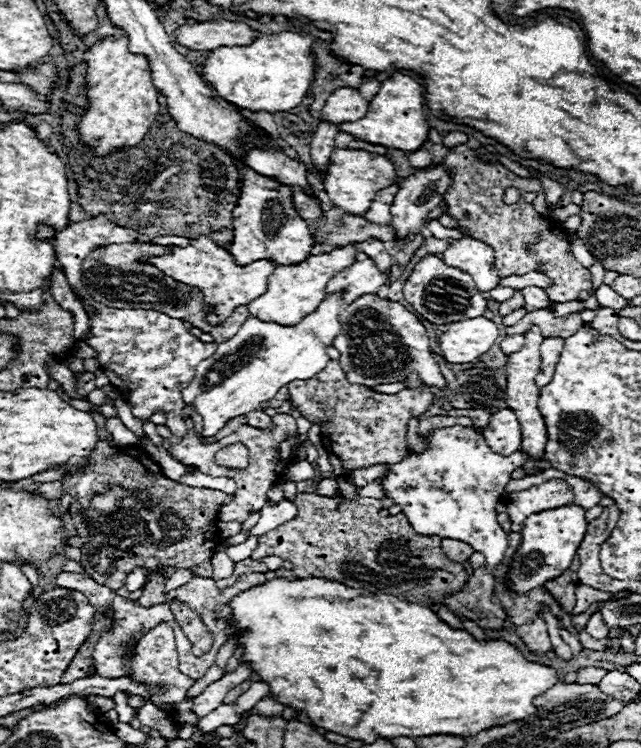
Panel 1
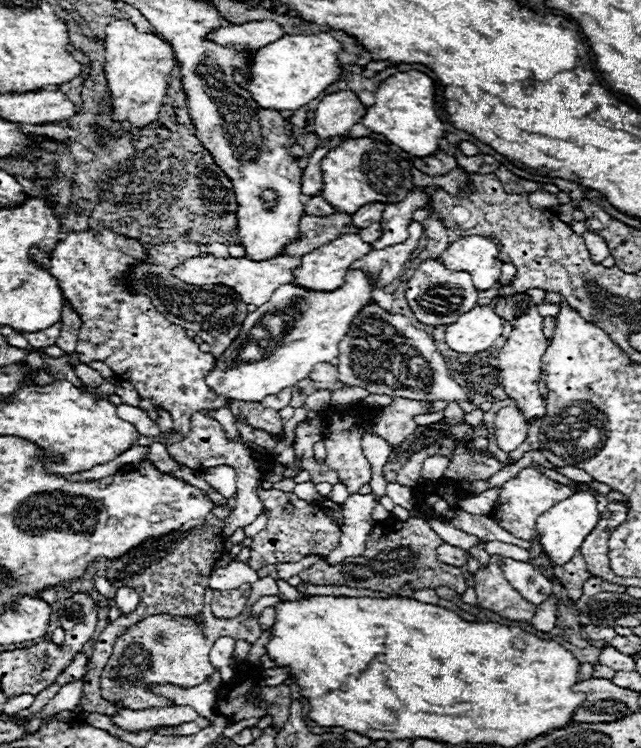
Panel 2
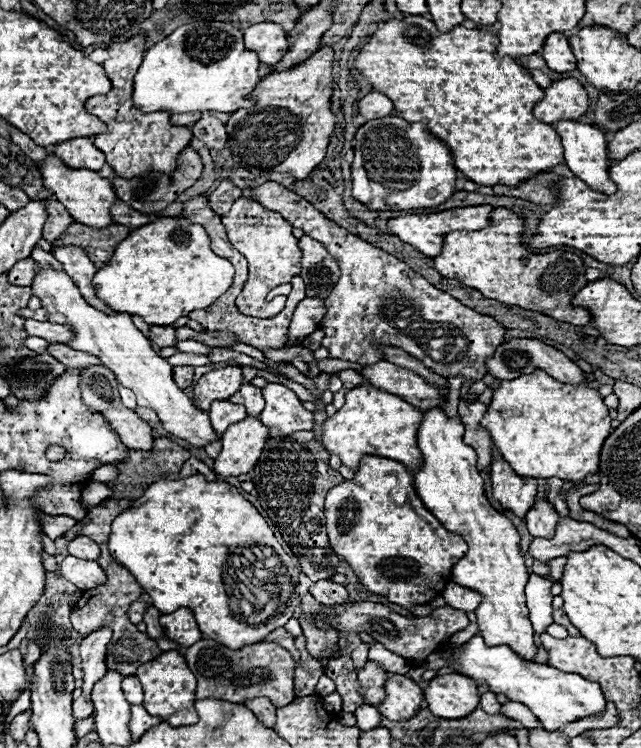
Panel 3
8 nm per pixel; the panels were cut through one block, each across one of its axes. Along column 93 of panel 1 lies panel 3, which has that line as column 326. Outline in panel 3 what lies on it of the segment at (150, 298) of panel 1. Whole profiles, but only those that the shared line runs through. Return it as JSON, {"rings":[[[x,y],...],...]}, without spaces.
{"rings":[[[302,236],[298,240],[298,248],[302,252],[306,296],[318,296],[324,300],[326,294],[330,294],[334,282],[338,282],[338,264],[320,242],[308,236]]]}

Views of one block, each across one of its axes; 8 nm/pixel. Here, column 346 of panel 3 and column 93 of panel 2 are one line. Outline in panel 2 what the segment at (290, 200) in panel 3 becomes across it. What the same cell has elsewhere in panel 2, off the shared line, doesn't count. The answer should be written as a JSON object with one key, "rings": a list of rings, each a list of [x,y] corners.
{"rings":[[[88,230],[88,232],[70,232],[64,240],[60,240],[54,248],[52,254],[42,254],[42,250],[34,248],[32,258],[48,270],[56,280],[58,286],[74,308],[74,312],[80,316],[82,326],[80,326],[80,336],[78,336],[78,346],[76,354],[82,364],[100,360],[106,362],[114,374],[118,374],[118,380],[128,380],[134,384],[138,390],[140,398],[150,400],[154,406],[162,406],[172,414],[174,420],[174,432],[186,436],[190,432],[190,418],[192,414],[200,410],[216,410],[224,408],[226,400],[210,390],[206,384],[206,374],[214,368],[214,356],[204,354],[198,344],[188,338],[186,330],[178,324],[168,322],[150,302],[146,294],[132,294],[126,288],[126,274],[130,266],[140,264],[146,260],[146,250],[138,240],[130,240],[126,236],[114,234],[110,230]]]}

